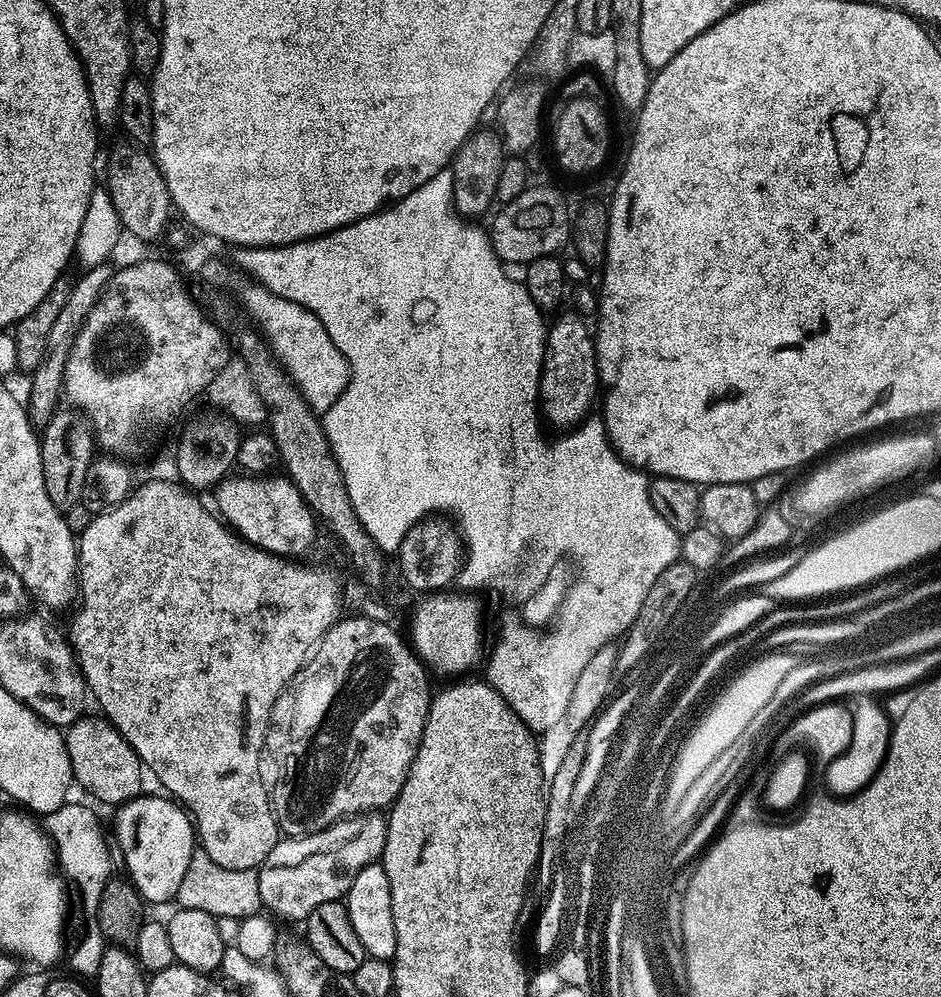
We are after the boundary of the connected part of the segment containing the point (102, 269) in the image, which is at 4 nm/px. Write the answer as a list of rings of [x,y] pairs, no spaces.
[[[107,262],[85,269],[77,277],[74,290],[72,290],[65,307],[61,309],[61,313],[59,313],[51,331],[48,333],[43,358],[30,376],[32,377],[32,382],[30,384],[30,402],[28,401],[28,406],[35,415],[36,413],[42,416],[48,413],[51,415],[55,411],[57,407],[55,404],[63,393],[65,364],[69,360],[69,352],[76,341],[76,335],[80,333],[90,310],[97,304],[97,300],[104,291],[104,287],[112,279],[113,271],[113,265]]]

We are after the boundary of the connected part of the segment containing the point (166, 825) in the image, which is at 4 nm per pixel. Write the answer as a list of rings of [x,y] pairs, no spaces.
[[[141,794],[119,805],[116,812],[116,840],[128,867],[127,879],[139,892],[140,899],[152,904],[175,901],[178,886],[185,877],[192,852],[198,848],[194,821],[177,801],[167,795]]]

